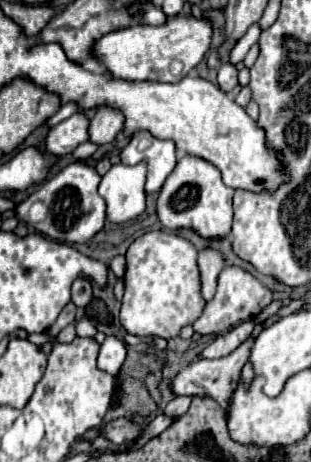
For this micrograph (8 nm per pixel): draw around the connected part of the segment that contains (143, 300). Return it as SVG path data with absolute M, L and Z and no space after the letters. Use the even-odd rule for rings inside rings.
M148 231L140 235L126 251L124 297L120 307L120 325L126 333L136 337L178 337L182 327L192 325L204 311L204 297L200 293L196 247L166 231Z

